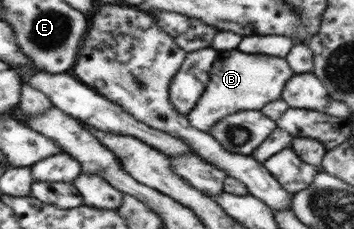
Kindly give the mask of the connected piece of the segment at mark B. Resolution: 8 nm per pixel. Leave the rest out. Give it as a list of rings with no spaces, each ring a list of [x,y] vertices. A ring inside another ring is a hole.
[[[221,50],[209,72],[209,82],[196,102],[194,110],[186,117],[193,128],[199,132],[207,132],[212,126],[225,118],[242,110],[260,111],[266,104],[279,100],[285,82],[293,76],[285,58],[263,56],[263,54],[245,54],[239,50]]]

